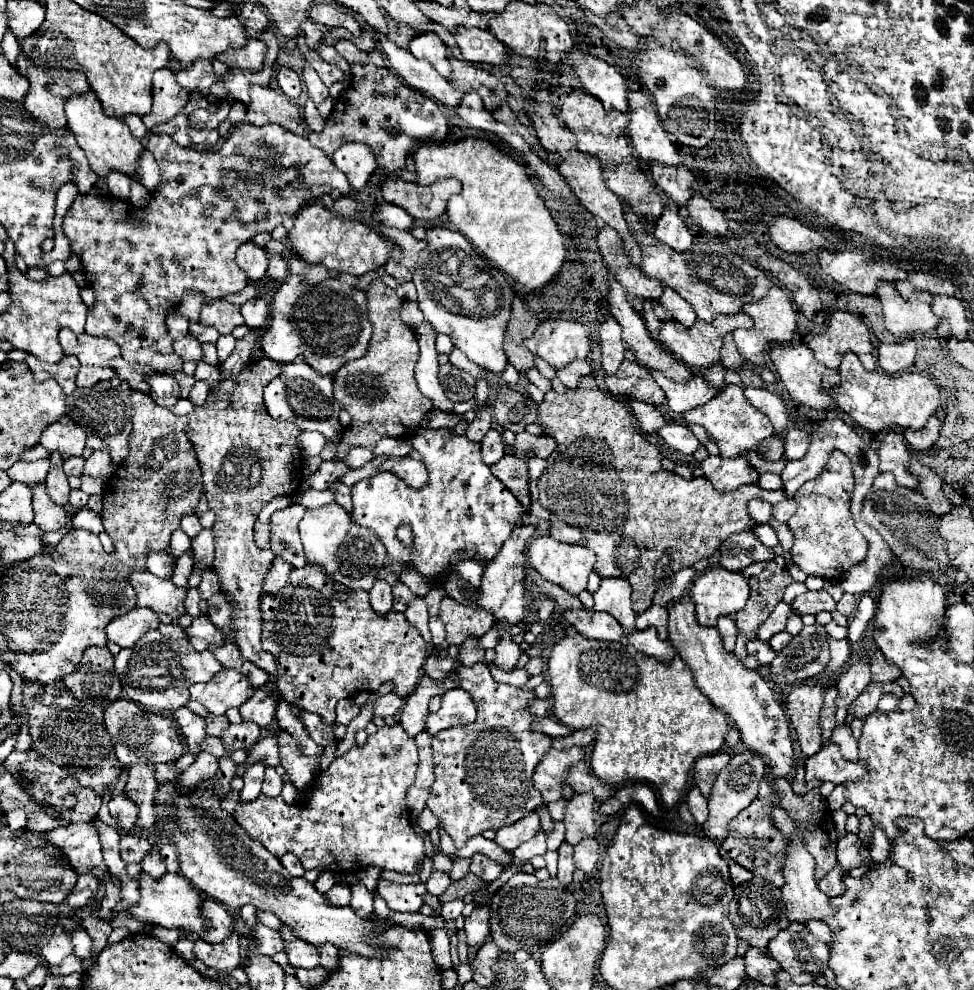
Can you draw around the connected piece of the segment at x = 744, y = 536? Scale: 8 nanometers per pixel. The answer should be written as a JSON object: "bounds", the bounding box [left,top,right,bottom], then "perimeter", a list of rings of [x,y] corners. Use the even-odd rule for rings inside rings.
{"bounds":[719,532,775,572],"perimeter":[[[735,532],[735,536],[729,536],[725,544],[719,546],[721,550],[721,566],[733,572],[739,572],[741,568],[757,562],[757,560],[773,560],[775,552],[767,546],[763,546],[757,536],[747,532]]]}

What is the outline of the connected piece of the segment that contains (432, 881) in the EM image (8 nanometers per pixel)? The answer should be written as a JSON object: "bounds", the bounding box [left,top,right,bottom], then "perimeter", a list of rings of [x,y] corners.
{"bounds":[427,870,451,896],"perimeter":[[[433,870],[431,872],[431,876],[429,876],[429,880],[427,880],[427,892],[429,894],[435,894],[435,896],[441,896],[445,890],[447,890],[447,886],[451,884],[451,880],[449,880],[449,876],[445,874],[445,872],[439,872],[439,870]]]}

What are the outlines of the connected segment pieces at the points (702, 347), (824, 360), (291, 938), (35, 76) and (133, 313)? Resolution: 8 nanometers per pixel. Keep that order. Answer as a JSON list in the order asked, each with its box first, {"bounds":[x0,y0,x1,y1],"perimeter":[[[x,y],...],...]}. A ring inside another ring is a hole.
[{"bounds":[657,312,753,368],"perimeter":[[[737,312],[737,314],[721,314],[717,316],[711,324],[703,322],[703,320],[697,320],[693,326],[683,326],[675,320],[661,320],[661,330],[659,330],[659,336],[657,340],[669,350],[673,352],[679,360],[683,360],[687,366],[693,366],[693,368],[707,368],[715,362],[719,362],[719,350],[721,350],[721,344],[723,344],[723,336],[727,332],[733,332],[737,328],[753,328],[753,320],[745,314],[745,312]]]},{"bounds":[809,310,875,370],"perimeter":[[[837,310],[829,318],[829,326],[825,332],[813,336],[809,340],[809,348],[815,358],[827,368],[839,368],[839,362],[845,352],[853,350],[863,362],[865,370],[875,370],[873,346],[869,340],[869,330],[857,314]]]},{"bounds":[279,926,319,968],"perimeter":[[[283,926],[279,930],[285,942],[285,954],[289,958],[289,964],[293,968],[315,968],[319,966],[319,952],[313,944],[307,944],[305,940],[299,940],[295,934],[291,934],[291,928]]]},{"bounds":[23,66,89,132],"perimeter":[[[33,66],[31,70],[27,70],[25,76],[29,78],[29,92],[23,100],[27,112],[31,112],[31,116],[49,132],[67,128],[63,104],[65,104],[67,96],[71,96],[73,92],[77,92],[77,94],[89,92],[89,84],[87,84],[85,76],[77,70],[59,70],[59,68],[47,68],[47,66]]]},{"bounds":[61,122,351,374],"perimeter":[[[241,122],[239,126],[233,128],[229,138],[215,152],[213,150],[199,152],[199,150],[193,150],[193,148],[181,148],[167,134],[151,134],[149,142],[147,142],[147,150],[155,156],[155,160],[159,164],[159,170],[161,170],[161,182],[153,190],[147,208],[135,208],[135,206],[131,208],[129,206],[125,210],[125,202],[123,200],[115,200],[111,194],[99,194],[97,188],[91,188],[87,194],[77,194],[77,198],[73,200],[73,204],[67,208],[67,212],[63,216],[61,228],[63,228],[63,234],[69,238],[71,252],[81,256],[81,266],[83,266],[87,284],[95,292],[95,304],[87,312],[87,328],[85,328],[85,332],[91,334],[91,336],[105,336],[105,338],[115,340],[119,344],[119,348],[121,348],[123,360],[127,360],[131,364],[143,364],[143,366],[153,368],[155,372],[171,372],[173,374],[173,372],[179,372],[183,368],[183,360],[179,356],[175,356],[175,350],[173,350],[173,340],[171,340],[166,326],[167,311],[175,310],[181,304],[183,296],[191,294],[191,292],[197,292],[197,294],[205,296],[207,300],[215,300],[215,298],[223,298],[225,294],[241,292],[247,286],[247,282],[249,282],[247,274],[235,264],[235,252],[237,252],[237,248],[241,244],[245,244],[247,240],[251,240],[259,232],[273,232],[273,228],[279,226],[283,222],[283,218],[297,214],[301,204],[305,204],[305,202],[309,202],[313,198],[321,198],[323,194],[329,194],[331,190],[339,190],[343,196],[347,196],[351,186],[347,182],[347,176],[343,176],[343,172],[339,172],[335,168],[335,164],[331,162],[331,158],[325,152],[321,152],[319,148],[311,146],[305,136],[295,136],[289,130],[281,128],[279,124],[255,126],[255,124],[249,124],[249,122]]]}]

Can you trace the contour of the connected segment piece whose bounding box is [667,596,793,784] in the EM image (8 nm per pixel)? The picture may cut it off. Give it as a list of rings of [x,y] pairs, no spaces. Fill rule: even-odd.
[[[681,596],[673,600],[669,606],[669,640],[683,662],[691,668],[695,676],[697,688],[733,720],[735,728],[741,732],[743,744],[761,754],[771,774],[767,774],[767,782],[773,784],[777,778],[787,778],[793,770],[793,740],[789,732],[789,722],[783,708],[775,702],[769,684],[753,670],[747,670],[739,658],[731,652],[725,652],[719,630],[701,626],[695,620],[695,604],[691,596]]]

